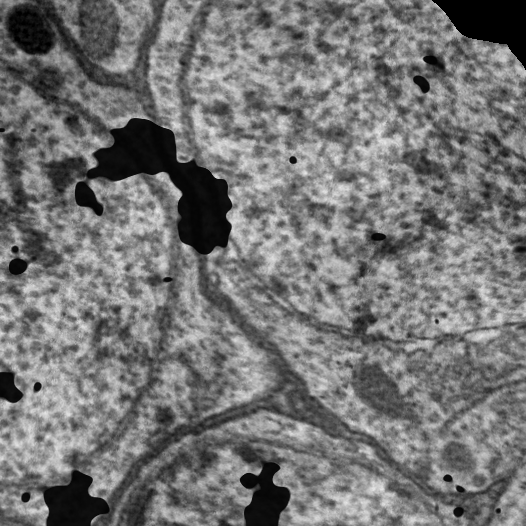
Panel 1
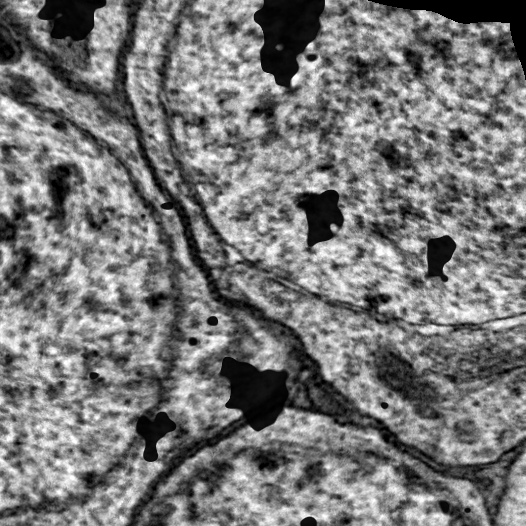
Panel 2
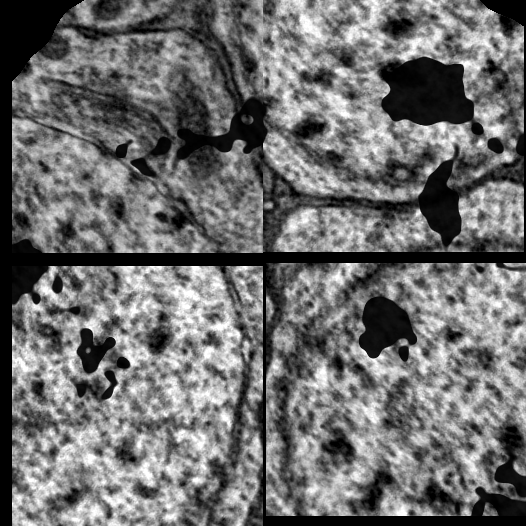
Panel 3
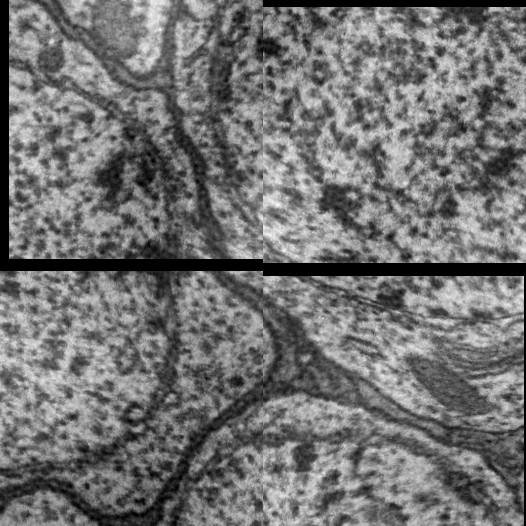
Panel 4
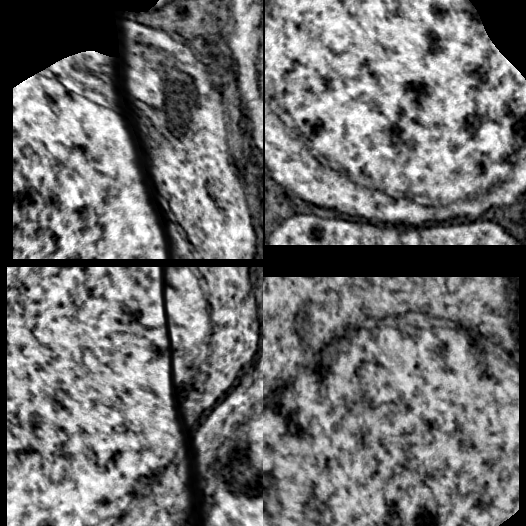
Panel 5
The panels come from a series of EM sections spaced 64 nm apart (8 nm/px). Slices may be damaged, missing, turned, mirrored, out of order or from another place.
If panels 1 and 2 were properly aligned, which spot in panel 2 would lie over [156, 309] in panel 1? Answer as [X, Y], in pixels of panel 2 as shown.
[161, 328]

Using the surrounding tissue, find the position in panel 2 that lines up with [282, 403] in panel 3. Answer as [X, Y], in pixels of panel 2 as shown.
[158, 228]

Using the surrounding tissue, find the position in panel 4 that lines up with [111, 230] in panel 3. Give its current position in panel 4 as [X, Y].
[422, 245]

